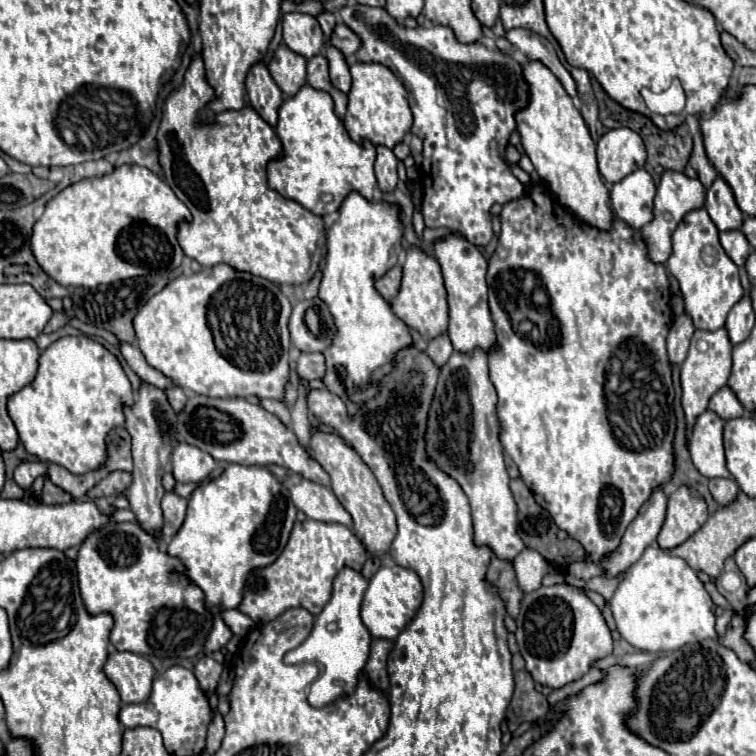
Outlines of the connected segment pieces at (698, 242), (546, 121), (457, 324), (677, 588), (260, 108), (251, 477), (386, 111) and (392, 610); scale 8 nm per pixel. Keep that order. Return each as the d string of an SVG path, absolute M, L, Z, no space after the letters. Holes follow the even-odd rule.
M705 208L689 212L681 220L677 230L673 232L673 254L667 260L667 268L681 286L681 294L685 300L685 312L693 320L697 330L711 332L711 330L723 328L733 304L737 304L745 296L741 282L739 282L737 266L723 252L723 248L719 244L719 230L709 220L709 214L705 212ZM705 246L715 248L719 252L719 260L715 260L713 264L707 264L703 260Z
M527 62L527 66L523 66L523 76L531 84L531 102L515 116L515 120L525 154L531 158L539 178L549 192L557 196L557 202L563 208L569 208L581 224L607 232L613 228L615 212L609 204L609 190L597 170L595 142L581 112L573 106L573 100L561 82L541 62Z
M451 234L439 242L435 242L435 258L441 264L445 288L449 296L449 340L455 352L473 352L473 348L481 348L489 352L493 348L493 318L489 316L487 302L487 260L483 254L469 244L463 236Z
M647 548L645 554L627 570L611 602L619 634L637 650L671 652L685 644L717 638L713 602L697 574L683 558L661 548Z
M255 64L247 76L247 98L253 110L269 124L277 126L277 108L281 108L283 92L273 82L265 64Z
M229 464L219 478L211 482L201 482L199 488L191 494L187 518L179 528L179 532L175 534L175 538L169 542L167 554L181 560L185 568L183 576L205 592L205 608L213 612L213 628L205 640L205 650L209 654L221 650L231 640L231 628L223 622L221 612L239 608L245 580L249 580L249 572L257 568L267 568L269 564L273 564L273 560L277 560L277 556L283 552L289 540L295 516L297 516L297 508L291 502L289 492L263 466Z
M351 64L353 86L349 90L349 106L345 116L345 126L353 140L363 144L369 140L373 146L395 148L411 132L413 116L407 102L407 92L395 74L381 64Z
M385 564L369 582L369 588L361 604L361 620L373 638L395 640L397 634L413 620L421 602L423 602L423 586L419 576L403 566Z

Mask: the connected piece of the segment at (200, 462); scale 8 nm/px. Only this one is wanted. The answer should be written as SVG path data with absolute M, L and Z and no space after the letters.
M181 442L173 450L171 466L177 482L201 482L215 470L215 460L197 446Z

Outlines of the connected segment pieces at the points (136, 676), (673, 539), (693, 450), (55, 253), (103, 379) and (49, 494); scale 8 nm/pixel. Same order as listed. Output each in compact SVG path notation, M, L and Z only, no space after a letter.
M115 650L107 656L103 672L115 684L123 704L139 704L149 698L155 668L145 656Z
M681 486L669 496L667 518L659 532L659 546L663 550L677 548L689 536L693 536L709 518L707 504L701 498L693 498L687 486Z
M711 410L703 412L693 428L689 440L689 454L695 468L705 478L729 478L723 452L723 420Z
M123 164L107 176L81 180L59 192L45 206L43 216L33 226L31 250L45 274L67 288L95 288L99 284L113 284L117 280L145 276L145 272L171 274L181 266L185 256L177 242L177 228L183 220L191 220L189 208L157 174L143 166Z
M81 334L53 342L39 356L39 372L35 380L9 398L7 410L29 454L49 464L61 464L63 468L69 468L69 472L77 472L77 476L81 476L81 472L91 472L105 464L107 434L117 426L125 426L121 404L133 404L133 390L119 360L105 346Z
M45 480L43 502L45 504L67 504L67 502L71 502L71 496L67 492L63 492L61 488L57 488L55 484L51 484L49 480Z

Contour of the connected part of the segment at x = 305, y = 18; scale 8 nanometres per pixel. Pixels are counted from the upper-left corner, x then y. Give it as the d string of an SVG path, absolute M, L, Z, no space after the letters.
M291 12L283 16L283 40L289 50L303 58L313 58L321 54L323 32L317 20L309 14Z

